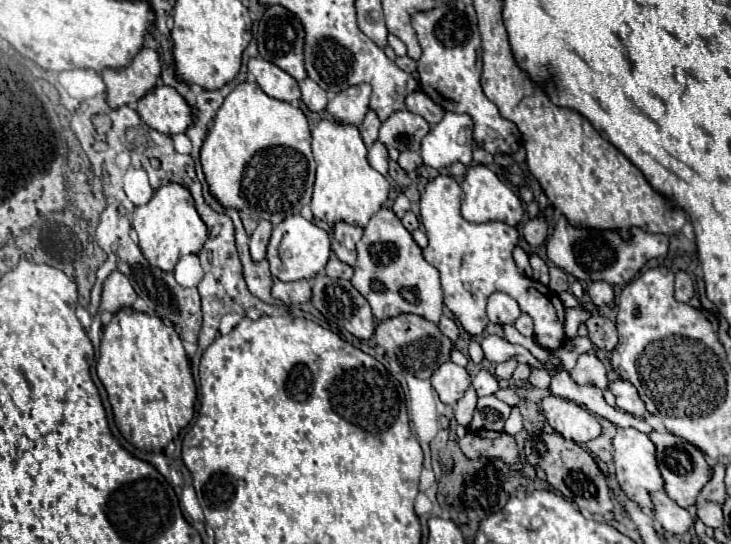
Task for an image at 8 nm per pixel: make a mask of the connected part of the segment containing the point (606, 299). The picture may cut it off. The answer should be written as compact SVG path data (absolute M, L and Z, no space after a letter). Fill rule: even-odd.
M592 282L588 286L588 296L596 306L606 306L614 300L614 290L606 282Z

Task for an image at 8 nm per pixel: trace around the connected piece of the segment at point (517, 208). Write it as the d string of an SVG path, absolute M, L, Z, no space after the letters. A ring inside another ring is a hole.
M472 164L462 180L462 216L474 224L484 224L492 218L522 218L524 210L520 198L504 184L488 166Z

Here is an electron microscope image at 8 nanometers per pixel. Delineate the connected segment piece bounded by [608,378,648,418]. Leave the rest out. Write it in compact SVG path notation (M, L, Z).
M622 378L610 380L608 390L616 396L616 406L618 406L620 410L630 412L630 414L634 414L634 416L642 416L642 418L648 416L646 408L642 406L642 400L638 398L636 388L634 388L630 382L626 382L626 380L622 380Z

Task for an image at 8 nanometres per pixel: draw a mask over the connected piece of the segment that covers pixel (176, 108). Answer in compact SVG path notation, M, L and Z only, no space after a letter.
M154 86L148 90L138 100L136 112L150 128L168 136L186 132L190 126L190 108L172 86Z

